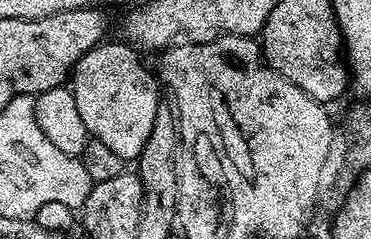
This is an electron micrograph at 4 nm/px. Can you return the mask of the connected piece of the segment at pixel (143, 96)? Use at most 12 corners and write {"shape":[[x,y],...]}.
{"shape":[[131,43],[97,44],[70,87],[89,137],[142,154],[162,107]]}

